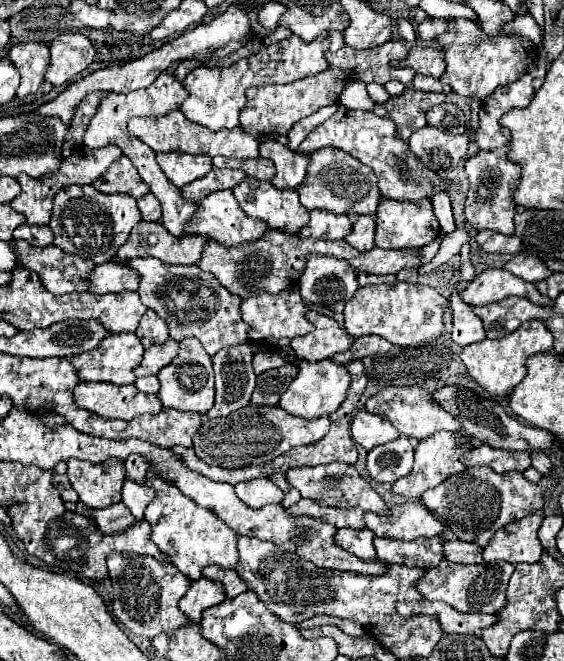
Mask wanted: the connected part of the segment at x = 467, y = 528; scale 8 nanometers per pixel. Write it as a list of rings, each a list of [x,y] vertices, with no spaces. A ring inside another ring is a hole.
[[[490,467],[464,469],[438,487],[426,491],[420,501],[454,533],[454,537],[486,547],[490,537],[504,525],[530,515],[544,505],[542,489],[524,479],[522,473],[494,473]]]

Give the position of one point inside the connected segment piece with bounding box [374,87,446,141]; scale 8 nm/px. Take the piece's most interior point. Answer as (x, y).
(408, 111)

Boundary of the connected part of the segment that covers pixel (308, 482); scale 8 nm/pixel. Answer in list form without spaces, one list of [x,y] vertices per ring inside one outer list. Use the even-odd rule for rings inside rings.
[[[328,463],[328,465],[318,465],[318,467],[302,467],[302,469],[290,469],[286,471],[286,481],[300,491],[302,497],[312,499],[320,505],[326,507],[340,507],[340,509],[350,509],[350,507],[362,507],[364,511],[372,511],[378,515],[386,515],[388,507],[382,501],[382,497],[372,489],[368,481],[360,477],[360,473],[346,463]]]

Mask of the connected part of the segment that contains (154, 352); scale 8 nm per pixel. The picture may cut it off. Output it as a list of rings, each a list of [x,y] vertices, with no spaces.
[[[166,339],[162,345],[150,347],[144,351],[142,363],[134,369],[136,377],[156,375],[162,367],[166,367],[178,355],[178,343],[174,339]]]

